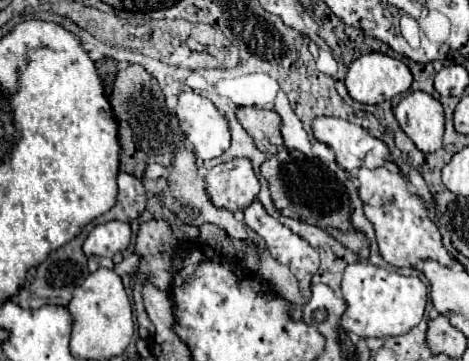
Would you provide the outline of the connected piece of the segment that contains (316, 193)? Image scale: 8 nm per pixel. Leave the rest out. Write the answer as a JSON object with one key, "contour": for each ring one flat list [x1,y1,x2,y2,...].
{"contour":[[281,149,277,155,273,155,269,161,261,165,261,175,269,181,271,197,279,213,325,227,337,241,341,241,361,259,369,257,369,239,351,223,349,193,345,185,339,183,335,175,319,159,305,157,295,149]]}

